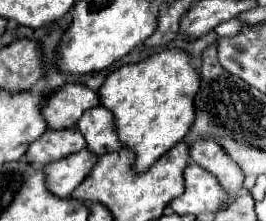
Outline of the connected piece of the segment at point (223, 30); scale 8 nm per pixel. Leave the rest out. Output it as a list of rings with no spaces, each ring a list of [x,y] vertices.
[[[233,18],[233,20],[229,20],[229,22],[225,22],[225,24],[219,24],[217,28],[215,28],[215,32],[217,32],[217,36],[233,36],[233,34],[237,34],[237,30],[241,30],[245,24],[243,22],[239,22],[237,18]]]

